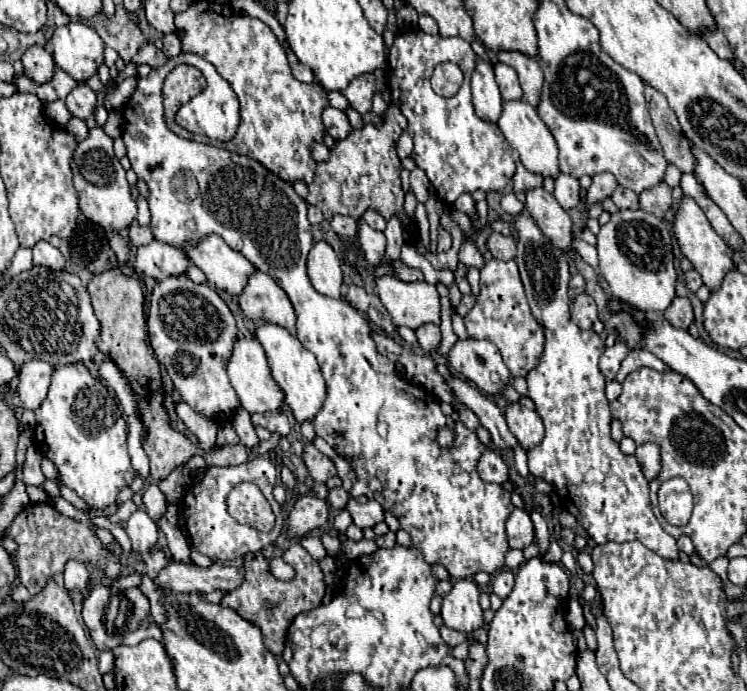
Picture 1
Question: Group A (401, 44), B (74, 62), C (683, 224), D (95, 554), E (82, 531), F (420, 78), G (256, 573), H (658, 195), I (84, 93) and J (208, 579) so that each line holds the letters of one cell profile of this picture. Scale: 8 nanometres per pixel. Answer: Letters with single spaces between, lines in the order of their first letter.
A F
B
C
D E
G
H
I
J

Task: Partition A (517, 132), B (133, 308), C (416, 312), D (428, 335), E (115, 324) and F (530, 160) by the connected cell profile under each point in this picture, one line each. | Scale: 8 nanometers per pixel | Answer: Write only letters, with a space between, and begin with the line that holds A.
A F
B E
C
D

